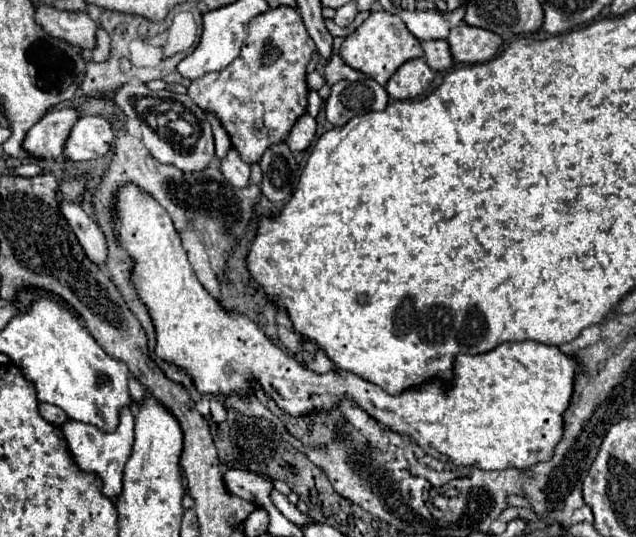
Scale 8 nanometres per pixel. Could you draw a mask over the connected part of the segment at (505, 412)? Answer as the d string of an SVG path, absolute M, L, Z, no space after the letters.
M124 185L118 193L116 207L118 243L134 259L134 285L140 299L148 307L156 327L156 355L182 367L194 379L200 393L240 393L242 397L246 397L250 393L250 385L246 381L256 379L260 387L278 403L278 407L288 411L290 415L306 415L314 407L324 407L326 411L330 411L334 405L338 405L338 399L348 393L380 425L386 425L396 433L410 435L428 455L440 461L450 461L454 465L468 465L478 469L526 469L536 463L548 461L554 455L554 447L564 433L564 411L568 409L574 395L574 379L578 369L578 361L562 353L560 347L544 345L538 341L518 341L502 343L482 355L458 355L454 363L454 379L450 381L450 385L436 379L424 383L422 387L404 391L402 395L388 395L382 387L364 381L362 377L348 371L316 375L302 363L298 363L290 353L274 345L248 317L228 313L200 285L188 263L186 251L180 243L180 235L172 225L172 219L148 193L144 193L136 185Z

